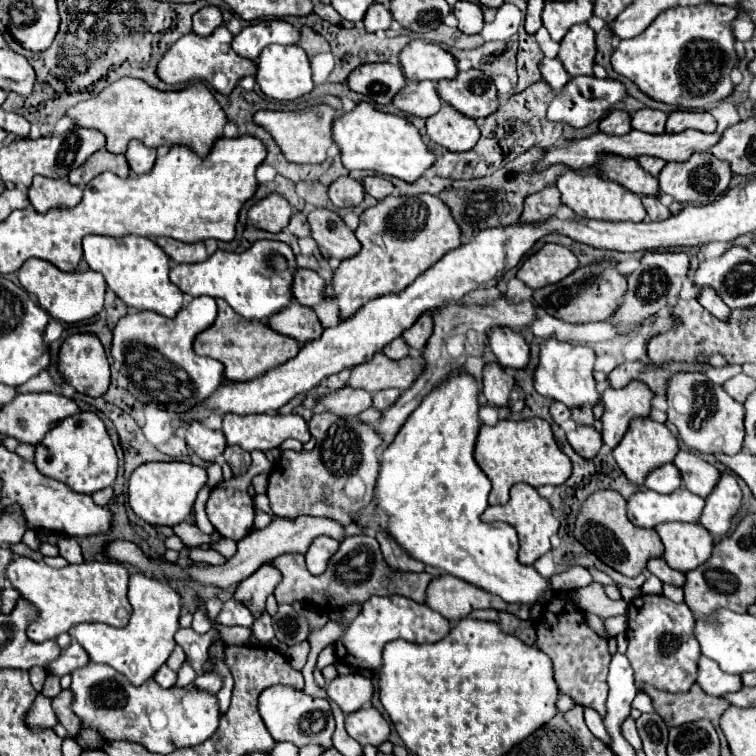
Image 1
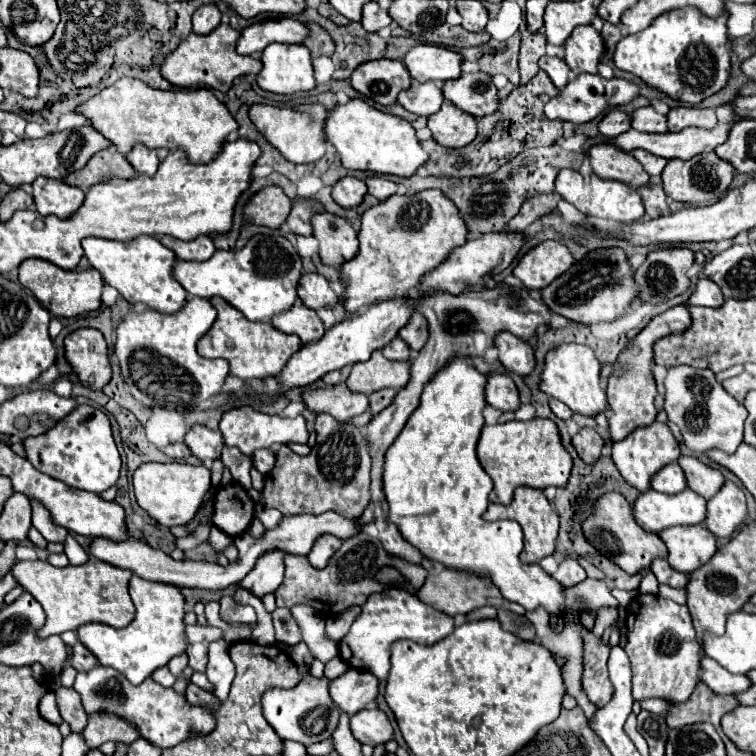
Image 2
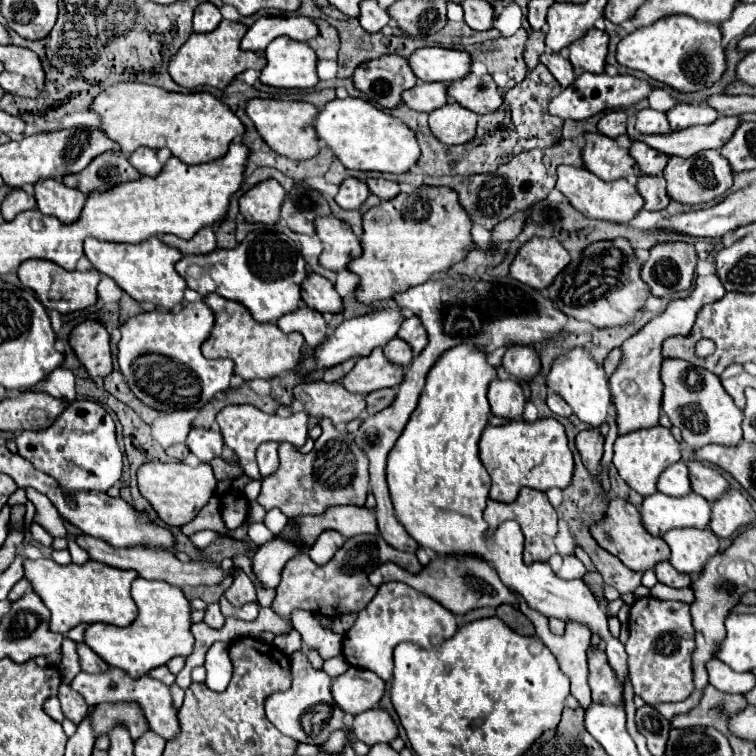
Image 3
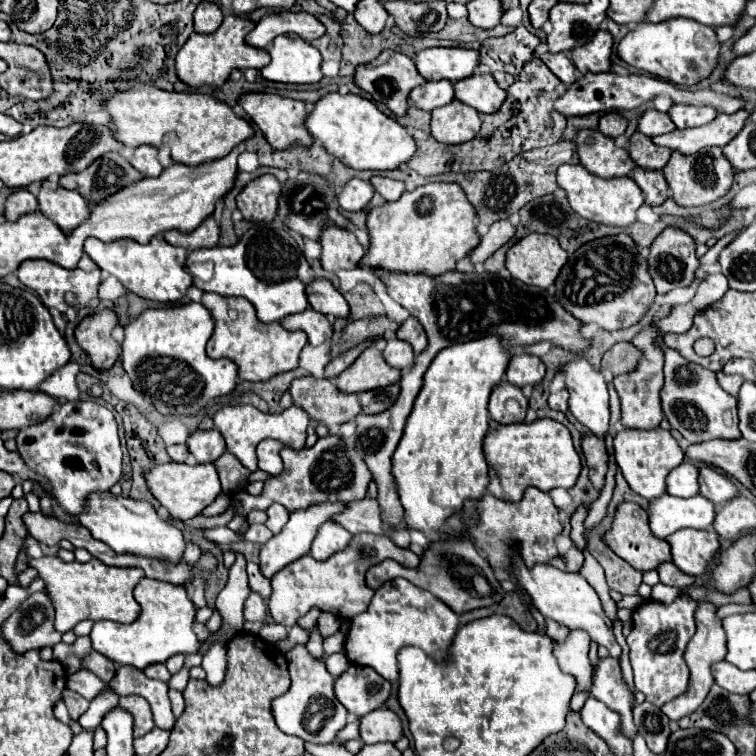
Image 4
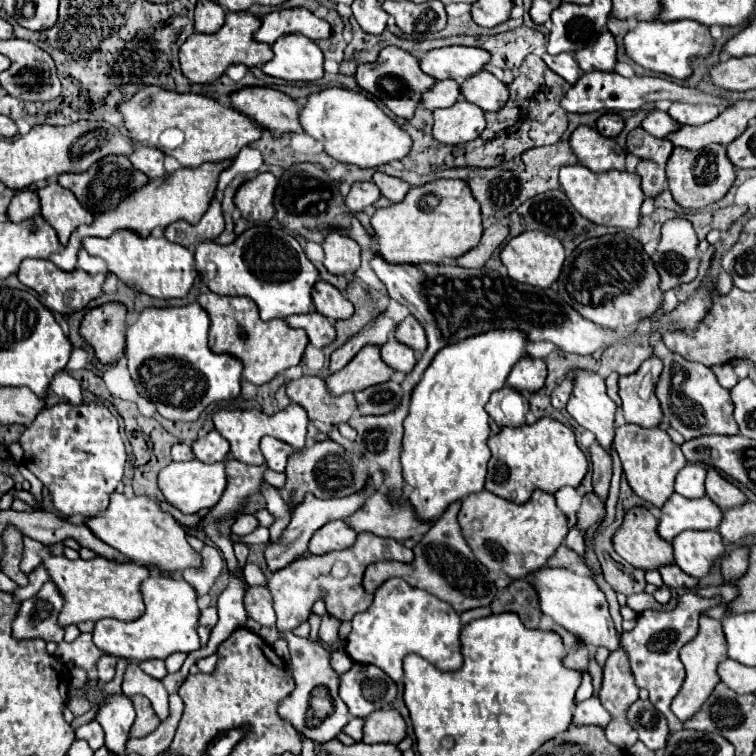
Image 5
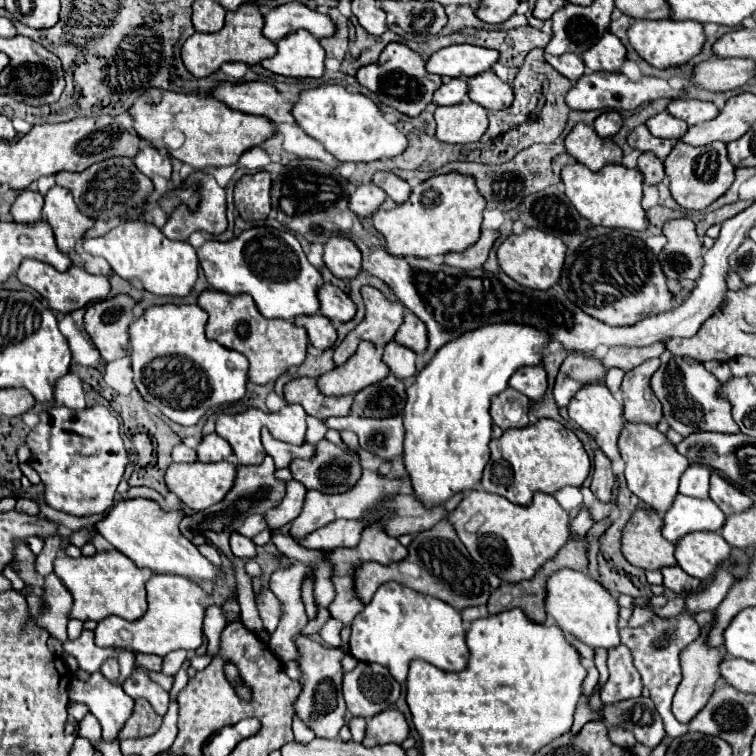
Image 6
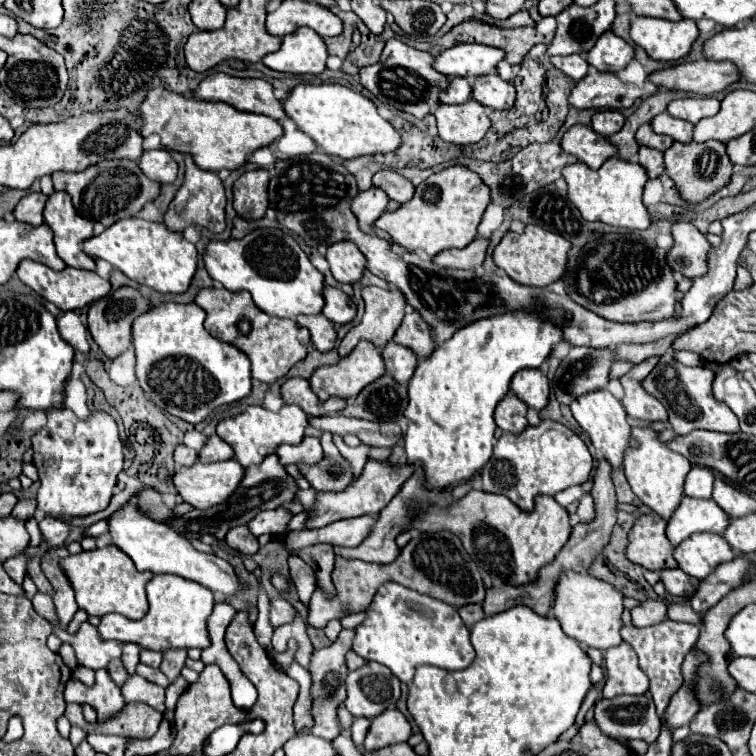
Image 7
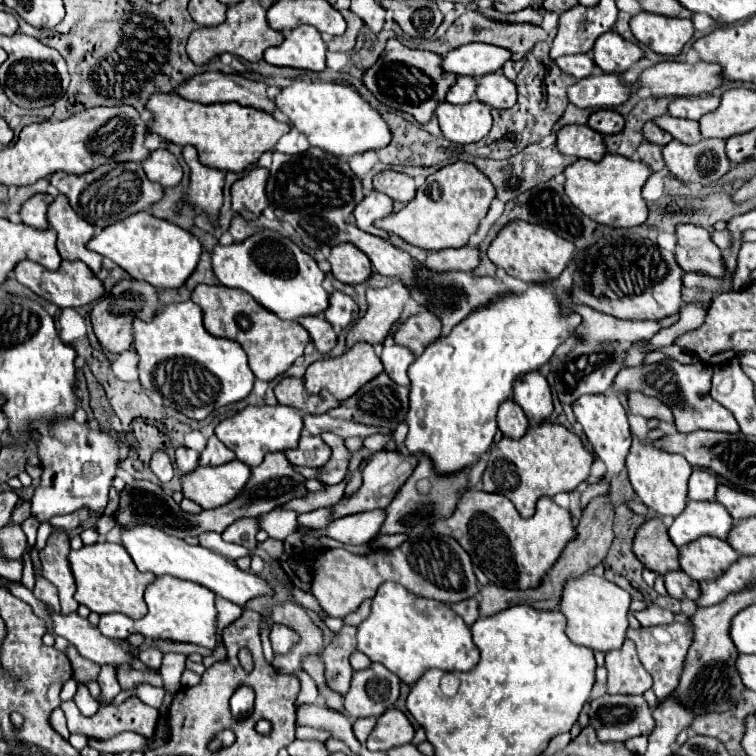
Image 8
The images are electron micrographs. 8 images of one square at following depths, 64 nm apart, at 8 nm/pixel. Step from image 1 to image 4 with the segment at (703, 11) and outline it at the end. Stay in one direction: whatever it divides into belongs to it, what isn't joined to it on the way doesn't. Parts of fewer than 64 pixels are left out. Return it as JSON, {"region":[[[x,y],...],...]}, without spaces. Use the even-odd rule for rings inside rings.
{"region":[[[672,18],[658,24],[640,22],[618,44],[618,56],[628,66],[640,68],[656,78],[672,82],[676,86],[694,86],[708,78],[718,66],[720,42],[712,26],[704,26],[688,18]]]}

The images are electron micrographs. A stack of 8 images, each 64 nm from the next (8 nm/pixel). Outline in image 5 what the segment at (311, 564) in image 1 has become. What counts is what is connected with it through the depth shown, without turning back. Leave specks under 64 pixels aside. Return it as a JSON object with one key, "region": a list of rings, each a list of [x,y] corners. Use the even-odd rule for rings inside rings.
{"region":[[[332,520],[324,524],[310,540],[310,554],[322,556],[334,550],[346,550],[354,544],[356,532],[344,524],[344,520]]]}

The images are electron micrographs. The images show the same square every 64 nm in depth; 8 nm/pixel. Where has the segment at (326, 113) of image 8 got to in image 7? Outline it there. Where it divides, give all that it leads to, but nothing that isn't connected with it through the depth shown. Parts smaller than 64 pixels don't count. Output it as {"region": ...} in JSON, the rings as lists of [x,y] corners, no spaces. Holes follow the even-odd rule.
{"region":[[[300,84],[284,100],[284,110],[322,152],[342,160],[394,152],[402,144],[400,134],[378,114],[376,106],[360,92],[354,92],[342,84]]]}

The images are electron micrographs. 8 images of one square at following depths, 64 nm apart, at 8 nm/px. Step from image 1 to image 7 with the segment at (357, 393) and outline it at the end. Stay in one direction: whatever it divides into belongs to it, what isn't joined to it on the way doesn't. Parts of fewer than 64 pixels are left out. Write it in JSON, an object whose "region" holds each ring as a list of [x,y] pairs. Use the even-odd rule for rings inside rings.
{"region":[[[290,378],[282,384],[282,398],[286,404],[300,406],[308,416],[328,416],[344,410],[346,400],[344,398],[328,398],[322,402],[310,388],[310,382],[306,378]]]}

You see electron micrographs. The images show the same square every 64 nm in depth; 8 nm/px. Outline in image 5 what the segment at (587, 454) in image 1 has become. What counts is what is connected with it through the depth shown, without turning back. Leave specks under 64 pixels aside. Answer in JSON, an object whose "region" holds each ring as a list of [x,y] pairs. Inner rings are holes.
{"region":[[[590,444],[590,466],[592,466],[592,484],[594,484],[594,494],[602,500],[608,496],[610,488],[610,478],[612,478],[612,460],[610,454],[598,444]]]}

